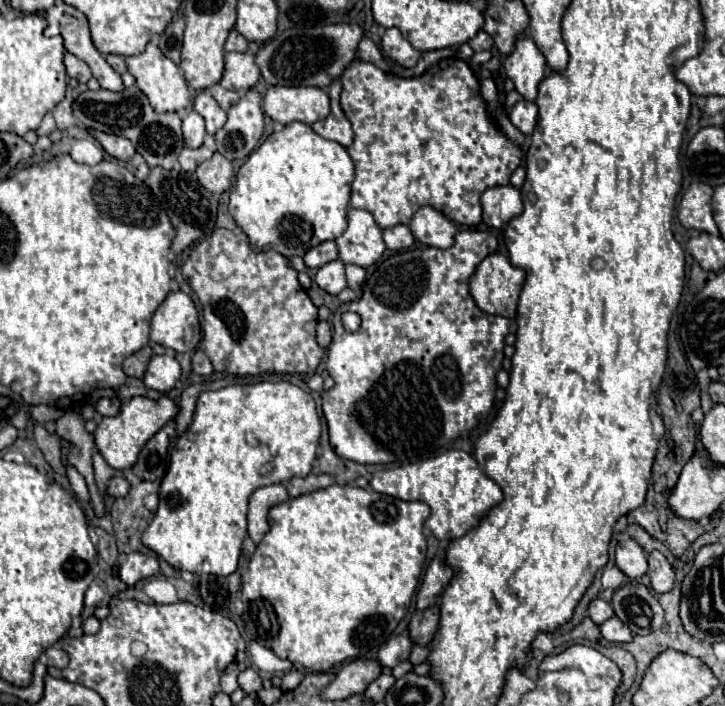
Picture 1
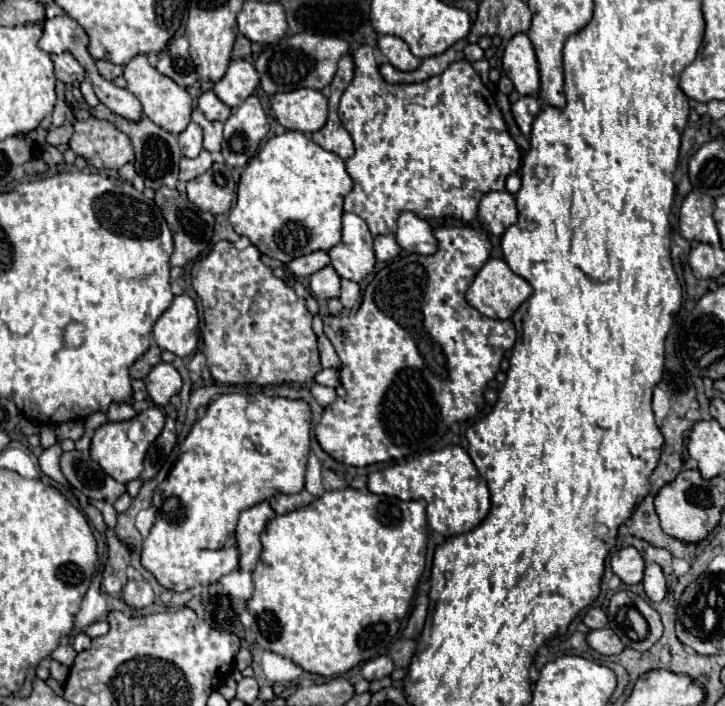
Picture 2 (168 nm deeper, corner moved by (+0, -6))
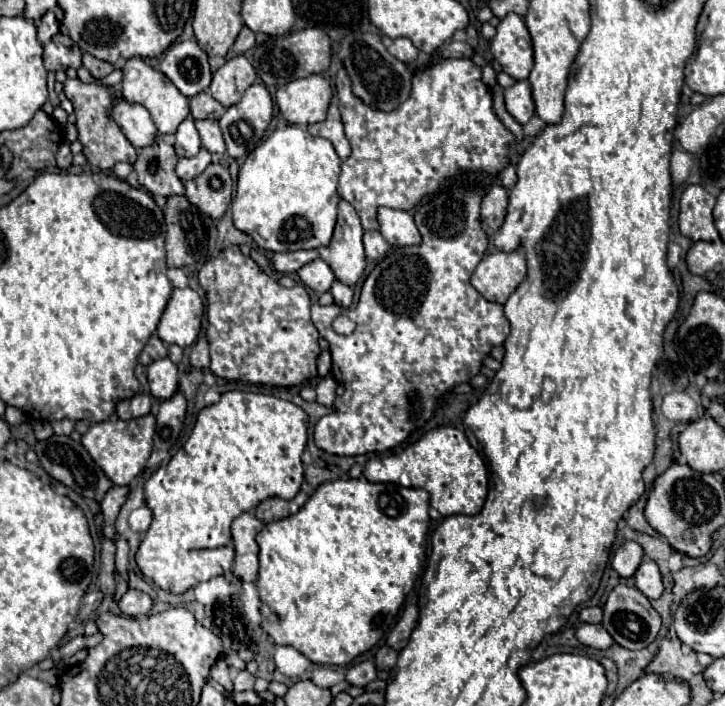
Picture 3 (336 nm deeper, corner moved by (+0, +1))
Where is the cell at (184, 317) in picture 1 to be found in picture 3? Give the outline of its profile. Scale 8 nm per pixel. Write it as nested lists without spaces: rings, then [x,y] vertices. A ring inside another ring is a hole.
[[[174,289],[156,333],[164,343],[188,347],[198,339],[202,315],[204,305],[194,289]]]

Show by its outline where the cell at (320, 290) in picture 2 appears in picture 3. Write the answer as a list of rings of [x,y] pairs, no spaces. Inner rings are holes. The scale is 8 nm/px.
[[[316,257],[310,263],[306,263],[304,267],[300,267],[298,277],[306,287],[310,287],[316,293],[328,291],[330,285],[334,283],[334,273],[332,273],[330,265],[320,257]]]

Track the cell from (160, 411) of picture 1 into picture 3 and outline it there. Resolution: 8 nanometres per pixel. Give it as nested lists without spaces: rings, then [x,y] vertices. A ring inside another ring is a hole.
[[[146,415],[130,421],[100,421],[90,427],[90,431],[82,437],[82,445],[88,449],[90,457],[100,465],[112,485],[128,485],[138,473],[142,473],[150,453],[152,453],[152,435],[154,435],[156,419],[154,415]]]

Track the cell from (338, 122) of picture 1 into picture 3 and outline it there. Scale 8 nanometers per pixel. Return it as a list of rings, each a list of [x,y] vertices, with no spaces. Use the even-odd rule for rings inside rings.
[[[336,103],[330,105],[328,109],[328,117],[320,123],[314,123],[314,125],[308,125],[308,133],[310,135],[316,135],[316,137],[324,137],[328,141],[332,141],[338,157],[344,161],[348,155],[350,155],[350,143],[344,135],[344,127],[342,127],[342,121],[340,121],[340,111],[336,107]]]

